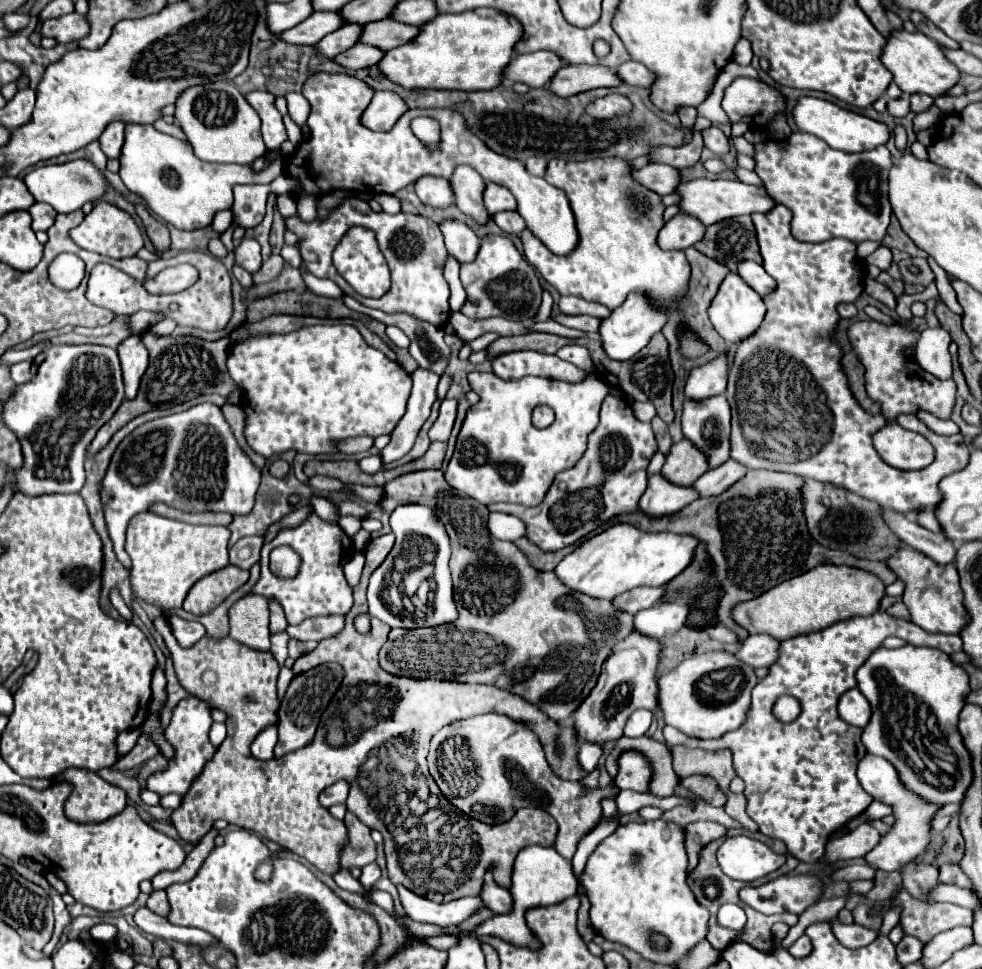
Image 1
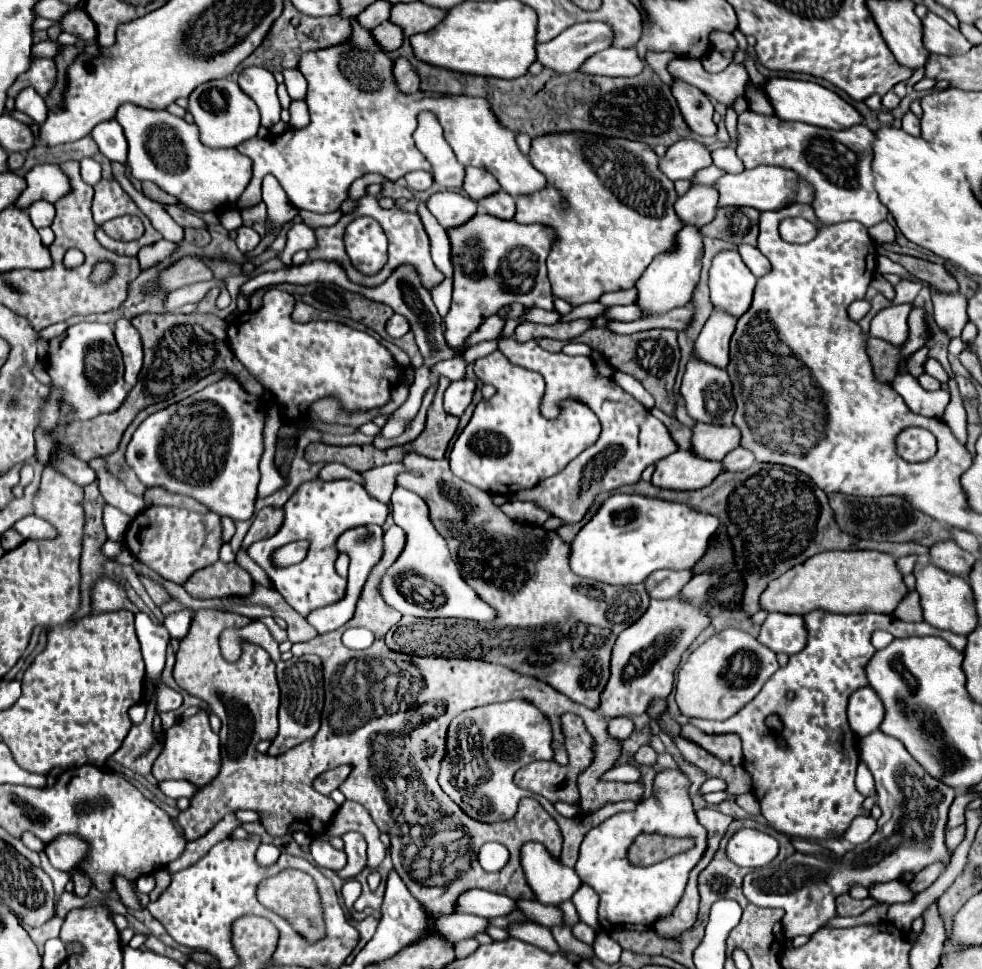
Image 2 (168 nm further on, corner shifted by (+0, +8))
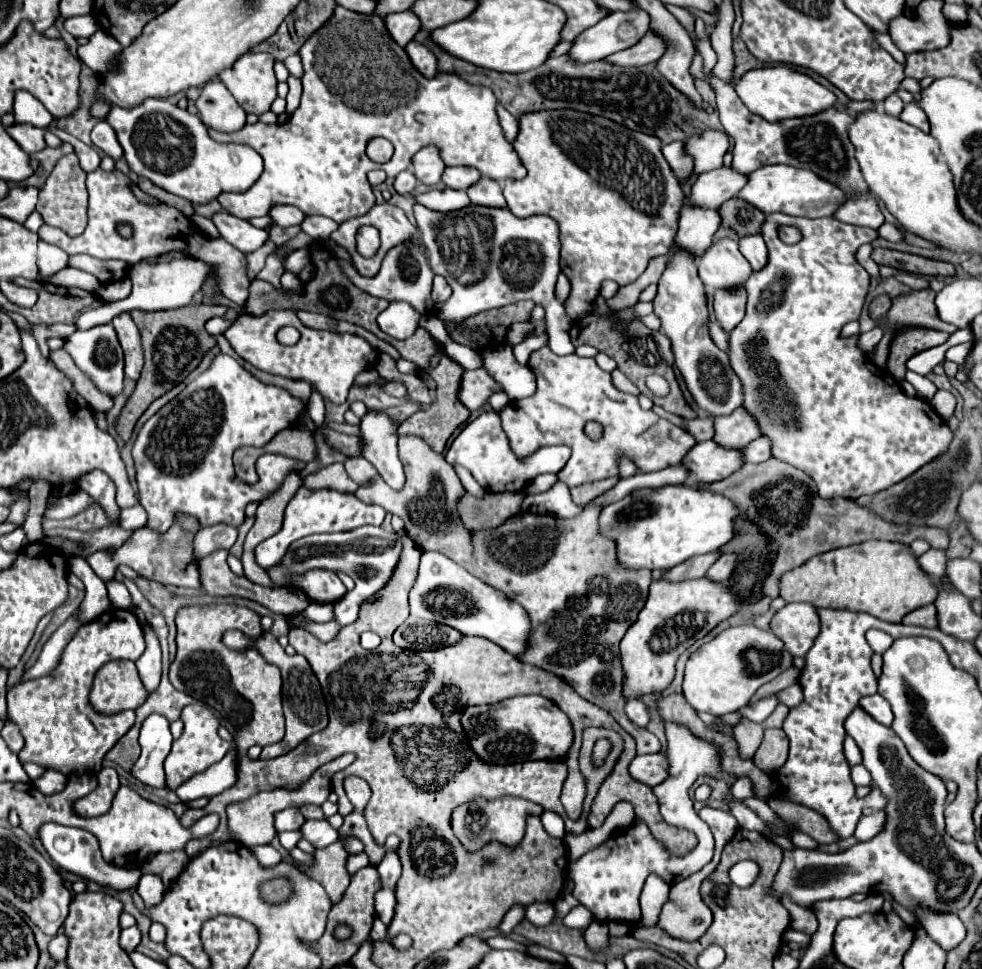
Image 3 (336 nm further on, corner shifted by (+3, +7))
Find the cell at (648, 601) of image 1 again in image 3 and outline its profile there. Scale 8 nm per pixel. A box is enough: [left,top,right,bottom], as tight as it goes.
[661,551,719,581]

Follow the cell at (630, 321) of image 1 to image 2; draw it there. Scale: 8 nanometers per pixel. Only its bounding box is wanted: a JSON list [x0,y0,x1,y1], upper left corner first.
[636,224,704,314]

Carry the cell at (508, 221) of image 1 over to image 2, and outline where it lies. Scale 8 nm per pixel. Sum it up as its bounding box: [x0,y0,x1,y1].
[478,190,516,220]

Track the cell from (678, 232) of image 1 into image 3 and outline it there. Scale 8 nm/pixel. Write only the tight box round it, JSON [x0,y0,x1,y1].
[689,167,747,209]

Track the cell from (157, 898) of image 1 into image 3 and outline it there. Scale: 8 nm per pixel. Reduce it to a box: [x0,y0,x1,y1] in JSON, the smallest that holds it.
[141,851,189,889]

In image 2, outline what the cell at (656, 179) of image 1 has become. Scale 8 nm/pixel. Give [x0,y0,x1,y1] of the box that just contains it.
[660,140,712,180]

